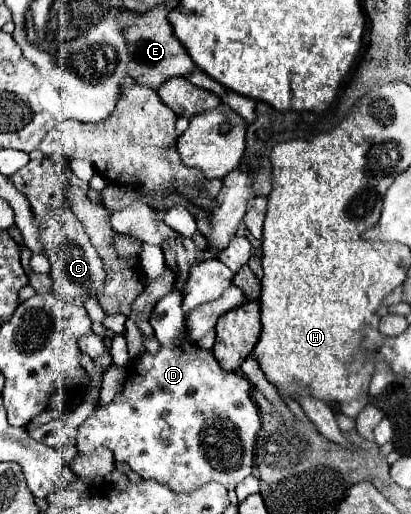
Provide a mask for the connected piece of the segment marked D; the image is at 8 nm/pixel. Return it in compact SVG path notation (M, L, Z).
M183 328L175 340L161 346L157 354L145 354L141 356L141 362L131 362L127 366L123 390L111 404L97 406L79 426L77 450L87 454L87 450L105 446L115 454L117 462L127 462L141 478L151 478L175 492L193 490L207 482L219 482L227 490L233 490L253 472L253 452L259 426L261 418L251 400L251 384L247 378L221 370L213 352L199 348Z

